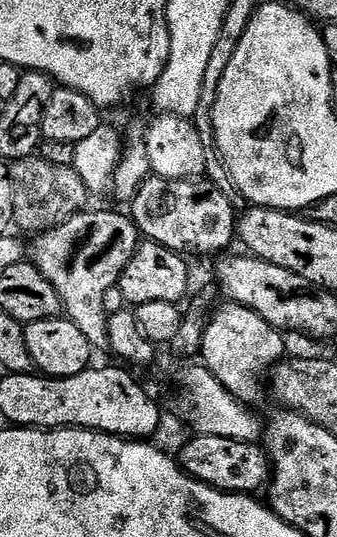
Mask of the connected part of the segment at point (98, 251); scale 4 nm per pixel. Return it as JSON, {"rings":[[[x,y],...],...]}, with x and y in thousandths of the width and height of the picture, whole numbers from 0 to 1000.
{"rings":[[[273,395],[246,400],[205,428],[116,438],[104,445],[113,449],[104,451],[101,464],[89,469],[83,492],[178,561],[181,587],[240,622],[270,652],[291,652],[291,646],[309,641],[309,613],[315,609],[309,553],[341,534],[362,490],[386,473],[392,426],[365,404],[359,410],[356,404],[335,402],[326,395]]]}

